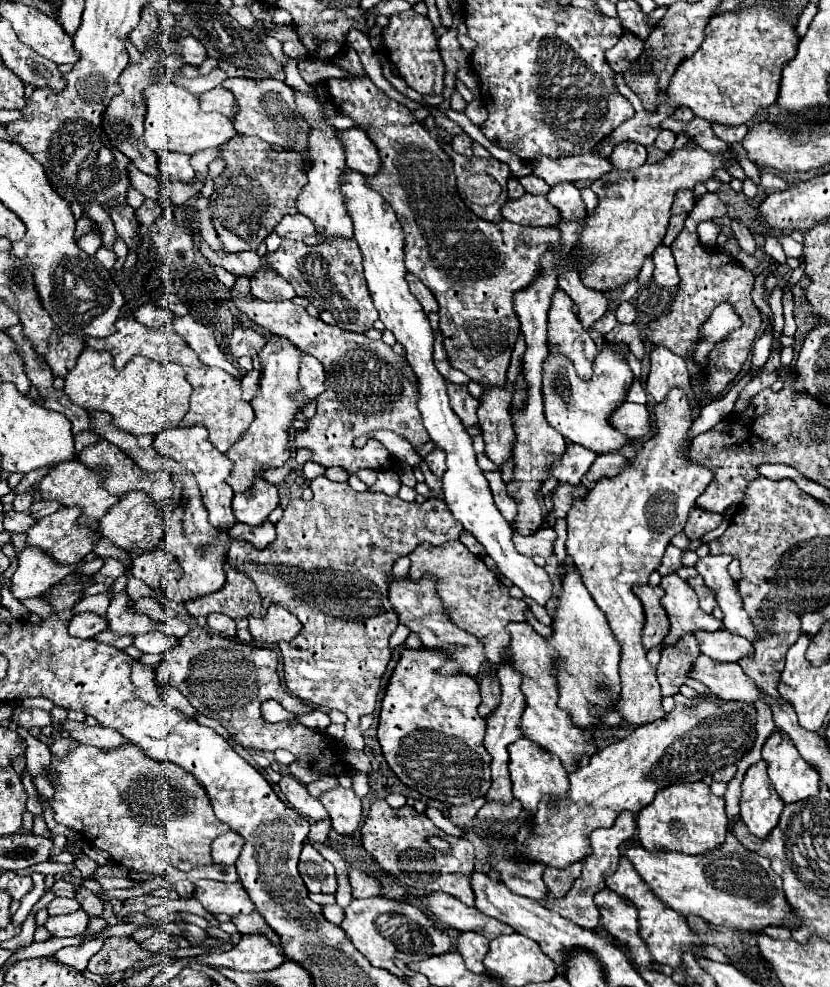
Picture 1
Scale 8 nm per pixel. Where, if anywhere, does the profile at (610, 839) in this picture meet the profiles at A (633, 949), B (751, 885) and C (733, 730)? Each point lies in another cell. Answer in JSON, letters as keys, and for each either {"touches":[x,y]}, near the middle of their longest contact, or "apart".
{"A":{"touches":[597,906]},"B":{"touches":[621,844]},"C":{"touches":[604,827]}}

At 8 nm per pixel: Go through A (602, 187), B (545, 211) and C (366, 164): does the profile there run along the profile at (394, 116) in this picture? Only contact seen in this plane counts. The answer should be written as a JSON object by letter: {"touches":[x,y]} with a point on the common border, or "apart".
{"A":{"touches":[584,256]},"B":{"touches":[529,225]},"C":{"touches":[375,147]}}

